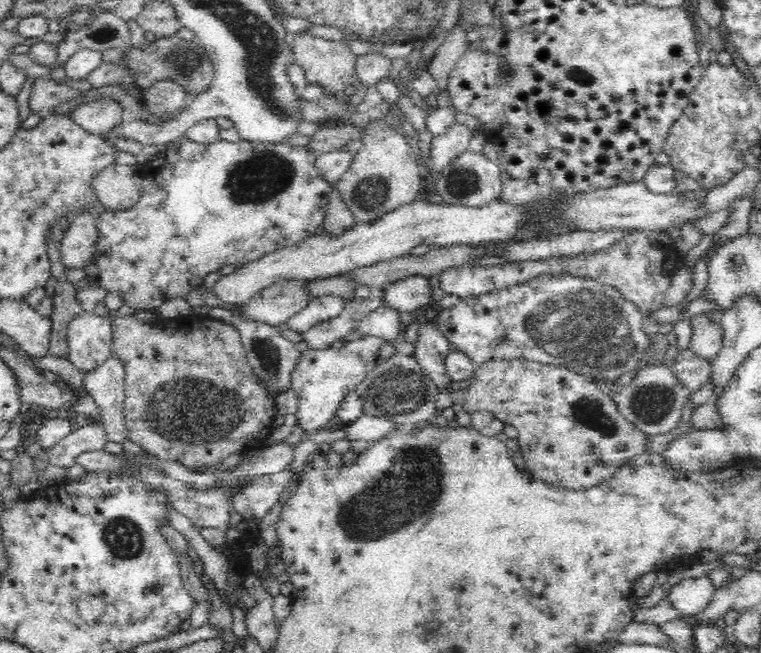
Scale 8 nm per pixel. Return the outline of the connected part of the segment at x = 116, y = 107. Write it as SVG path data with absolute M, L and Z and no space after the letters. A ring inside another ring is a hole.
M102 97L90 103L80 104L70 115L90 133L104 135L123 123L122 105L114 98Z

